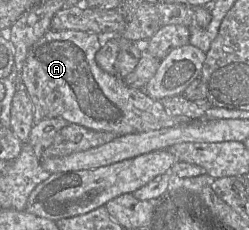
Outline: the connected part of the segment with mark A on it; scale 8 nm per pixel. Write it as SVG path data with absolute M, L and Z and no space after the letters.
M50 29L31 46L19 82L32 102L34 124L43 118L62 117L68 123L122 136L193 121L169 114L160 100L127 86L118 74L103 71L95 61L102 41L103 37L91 32Z

